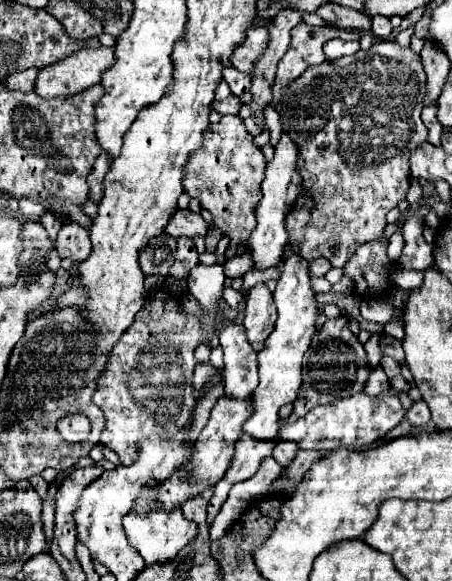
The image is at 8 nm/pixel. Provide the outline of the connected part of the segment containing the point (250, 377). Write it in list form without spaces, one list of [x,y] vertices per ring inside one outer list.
[[[221,322],[221,330],[217,332],[217,336],[219,336],[221,348],[225,352],[225,370],[223,370],[225,396],[227,398],[235,398],[235,400],[249,400],[253,396],[253,390],[257,388],[257,382],[259,382],[259,376],[257,376],[257,354],[249,346],[243,326],[239,326],[235,322]]]

